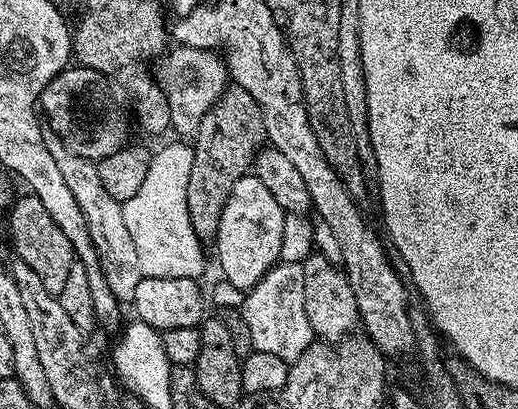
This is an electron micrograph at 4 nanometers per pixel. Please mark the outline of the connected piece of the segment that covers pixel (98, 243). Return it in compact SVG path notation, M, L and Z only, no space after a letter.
M51 134L46 137L45 143L49 146L49 154L53 154L53 162L61 169L73 198L77 198L77 206L81 206L81 214L89 226L89 238L95 247L99 259L99 269L105 274L105 282L109 282L109 290L120 302L130 302L133 294L137 294L137 282L143 280L141 265L137 262L137 246L133 246L133 238L129 230L125 230L123 205L105 190L101 183L98 163L86 160L75 151L74 147L63 145L64 137Z

